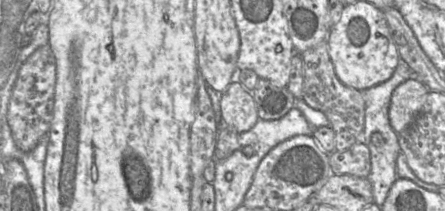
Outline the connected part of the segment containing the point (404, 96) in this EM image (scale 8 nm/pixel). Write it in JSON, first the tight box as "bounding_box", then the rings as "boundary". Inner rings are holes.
{"bounding_box":[389,78,429,134],"boundary":[[[418,78],[408,79],[395,88],[389,106],[389,122],[399,134],[406,130],[420,113],[429,89]]]}

